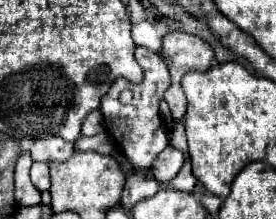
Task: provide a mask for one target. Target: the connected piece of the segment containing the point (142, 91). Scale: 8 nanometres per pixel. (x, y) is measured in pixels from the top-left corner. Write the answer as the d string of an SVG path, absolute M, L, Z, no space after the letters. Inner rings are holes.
M136 47L136 61L144 71L144 79L140 83L130 83L130 81L116 81L110 91L102 97L100 111L104 115L104 123L108 133L122 145L124 155L136 169L150 169L158 153L162 153L168 147L168 131L166 125L160 117L160 101L164 97L164 91L170 87L170 73L162 57L150 49ZM122 91L132 93L130 103L122 103L120 95Z

